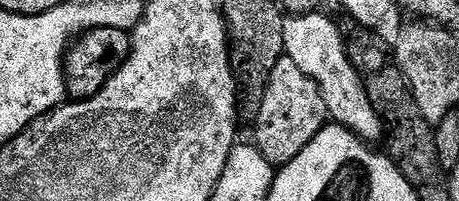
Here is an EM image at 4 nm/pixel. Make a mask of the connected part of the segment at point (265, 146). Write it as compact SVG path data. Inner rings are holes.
M287 55L280 57L278 63L274 63L274 71L270 71L264 98L254 118L254 144L260 154L274 167L290 163L290 159L298 156L302 147L306 147L329 121L326 99L322 99L318 83L314 83L314 79L294 63L294 59Z

